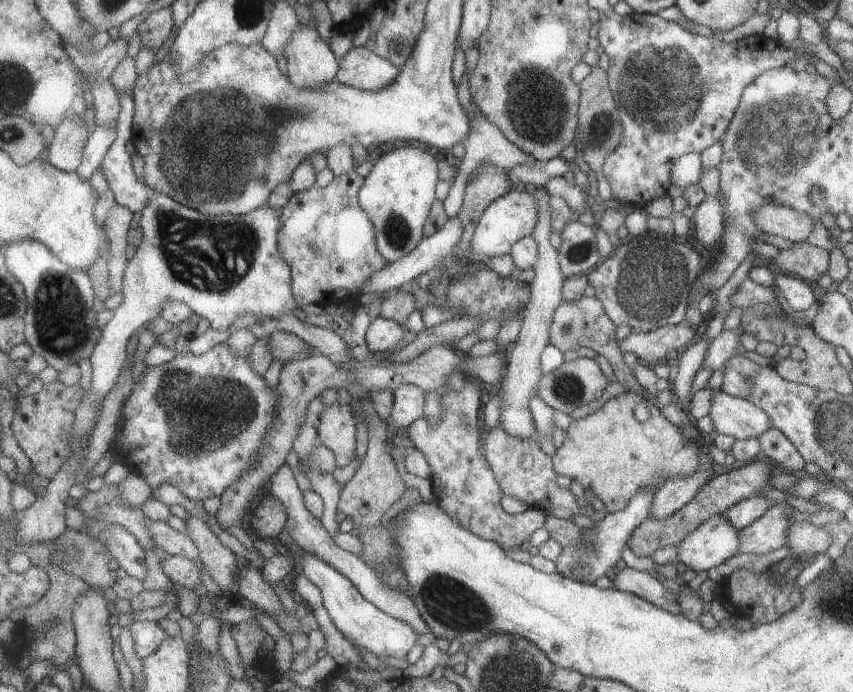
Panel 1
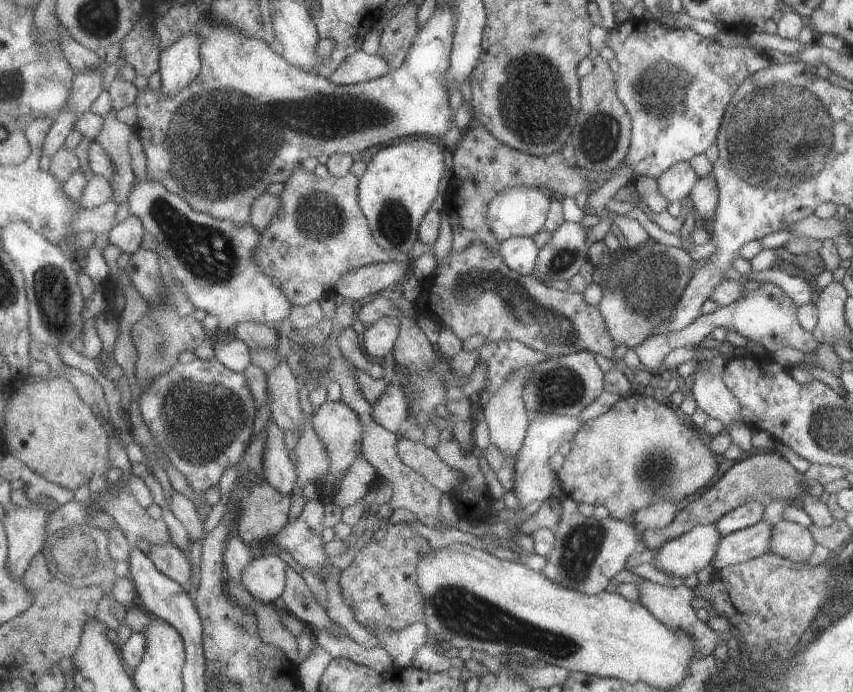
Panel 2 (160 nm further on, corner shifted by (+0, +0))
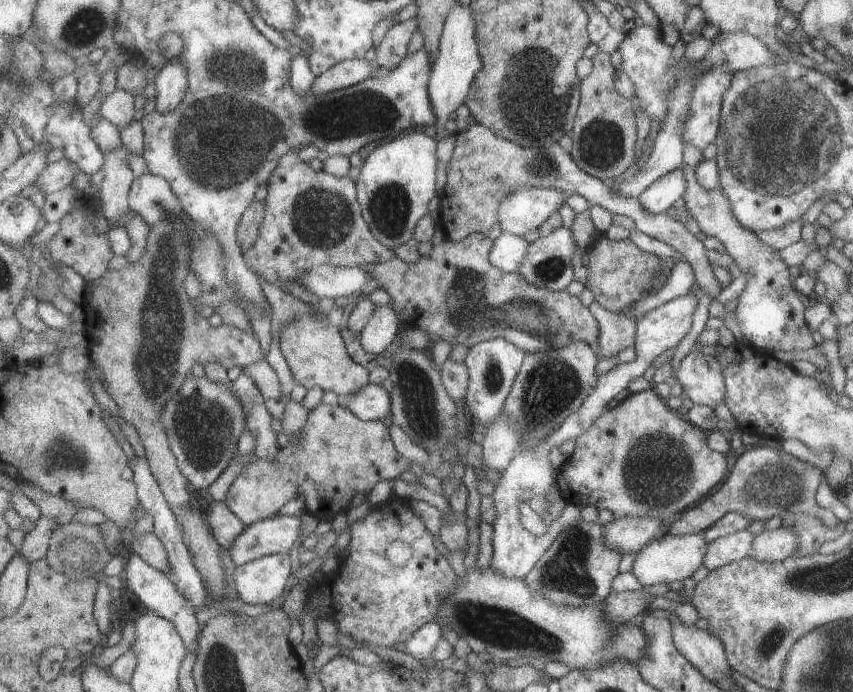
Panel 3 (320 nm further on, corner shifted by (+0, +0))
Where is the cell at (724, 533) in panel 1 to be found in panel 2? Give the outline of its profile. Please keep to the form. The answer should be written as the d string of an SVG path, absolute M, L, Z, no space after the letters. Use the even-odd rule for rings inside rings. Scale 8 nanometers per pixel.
M716 523L697 525L656 550L653 566L663 574L682 579L697 574L713 562L722 538Z

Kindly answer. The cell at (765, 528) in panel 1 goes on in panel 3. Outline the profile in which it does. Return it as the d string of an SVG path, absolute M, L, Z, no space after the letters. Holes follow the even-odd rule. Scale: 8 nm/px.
M749 529L719 537L709 543L703 565L712 571L749 557L755 537Z

